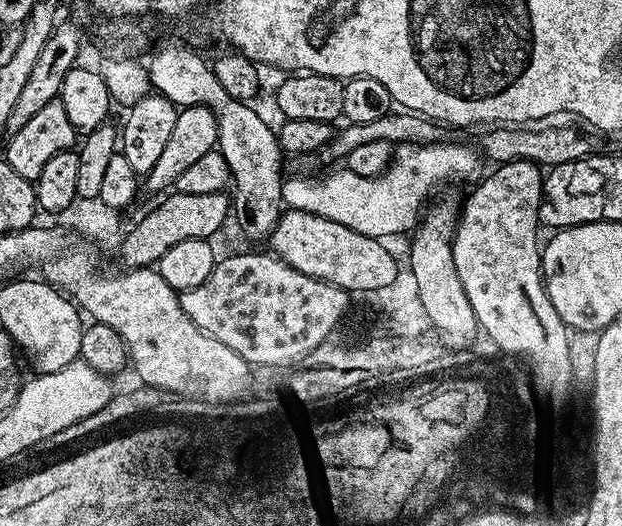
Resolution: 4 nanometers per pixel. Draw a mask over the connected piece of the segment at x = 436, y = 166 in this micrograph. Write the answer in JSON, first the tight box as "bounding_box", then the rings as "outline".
{"bounding_box":[281,142,478,237],"outline":[[[405,142],[393,153],[389,167],[380,176],[360,176],[348,170],[333,172],[318,184],[309,180],[286,179],[281,199],[289,208],[314,212],[331,218],[359,234],[379,237],[383,234],[412,233],[433,191],[448,180],[469,180],[477,172],[478,153],[465,144],[446,142]]]}

